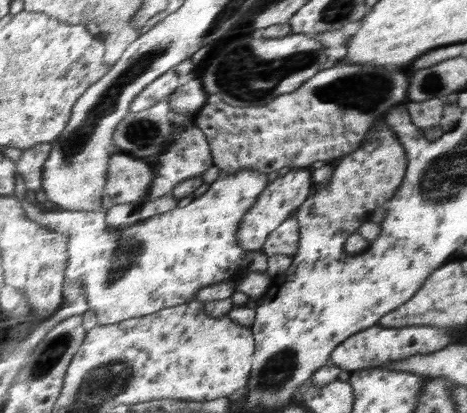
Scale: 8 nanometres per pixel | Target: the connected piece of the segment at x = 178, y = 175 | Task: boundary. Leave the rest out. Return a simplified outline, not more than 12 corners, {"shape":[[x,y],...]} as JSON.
{"shape":[[194,121],[158,155],[147,201],[214,165]]}

